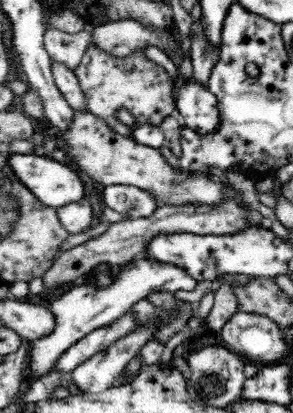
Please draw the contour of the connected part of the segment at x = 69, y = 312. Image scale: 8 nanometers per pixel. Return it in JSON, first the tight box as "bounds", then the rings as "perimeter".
{"bounds":[25,256,197,387],"perimeter":[[[141,256],[121,266],[114,283],[107,288],[95,288],[85,285],[84,282],[77,282],[76,286],[48,304],[51,312],[55,314],[55,322],[57,322],[55,331],[33,342],[30,358],[31,375],[26,379],[25,387],[31,384],[31,380],[37,380],[42,377],[41,375],[45,375],[55,365],[53,361],[61,355],[61,351],[67,351],[67,347],[71,347],[73,343],[77,343],[77,340],[95,331],[96,328],[111,325],[117,319],[121,319],[135,306],[135,303],[146,299],[147,295],[176,291],[186,293],[192,291],[196,285],[197,281],[187,274],[183,267]]]}

